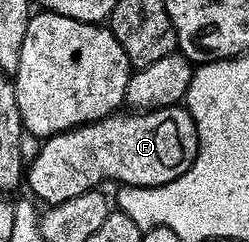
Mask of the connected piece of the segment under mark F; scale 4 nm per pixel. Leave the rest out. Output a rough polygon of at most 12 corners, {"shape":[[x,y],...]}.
{"shape":[[185,108],[115,111],[45,138],[24,181],[49,207],[154,189],[192,167]]}

